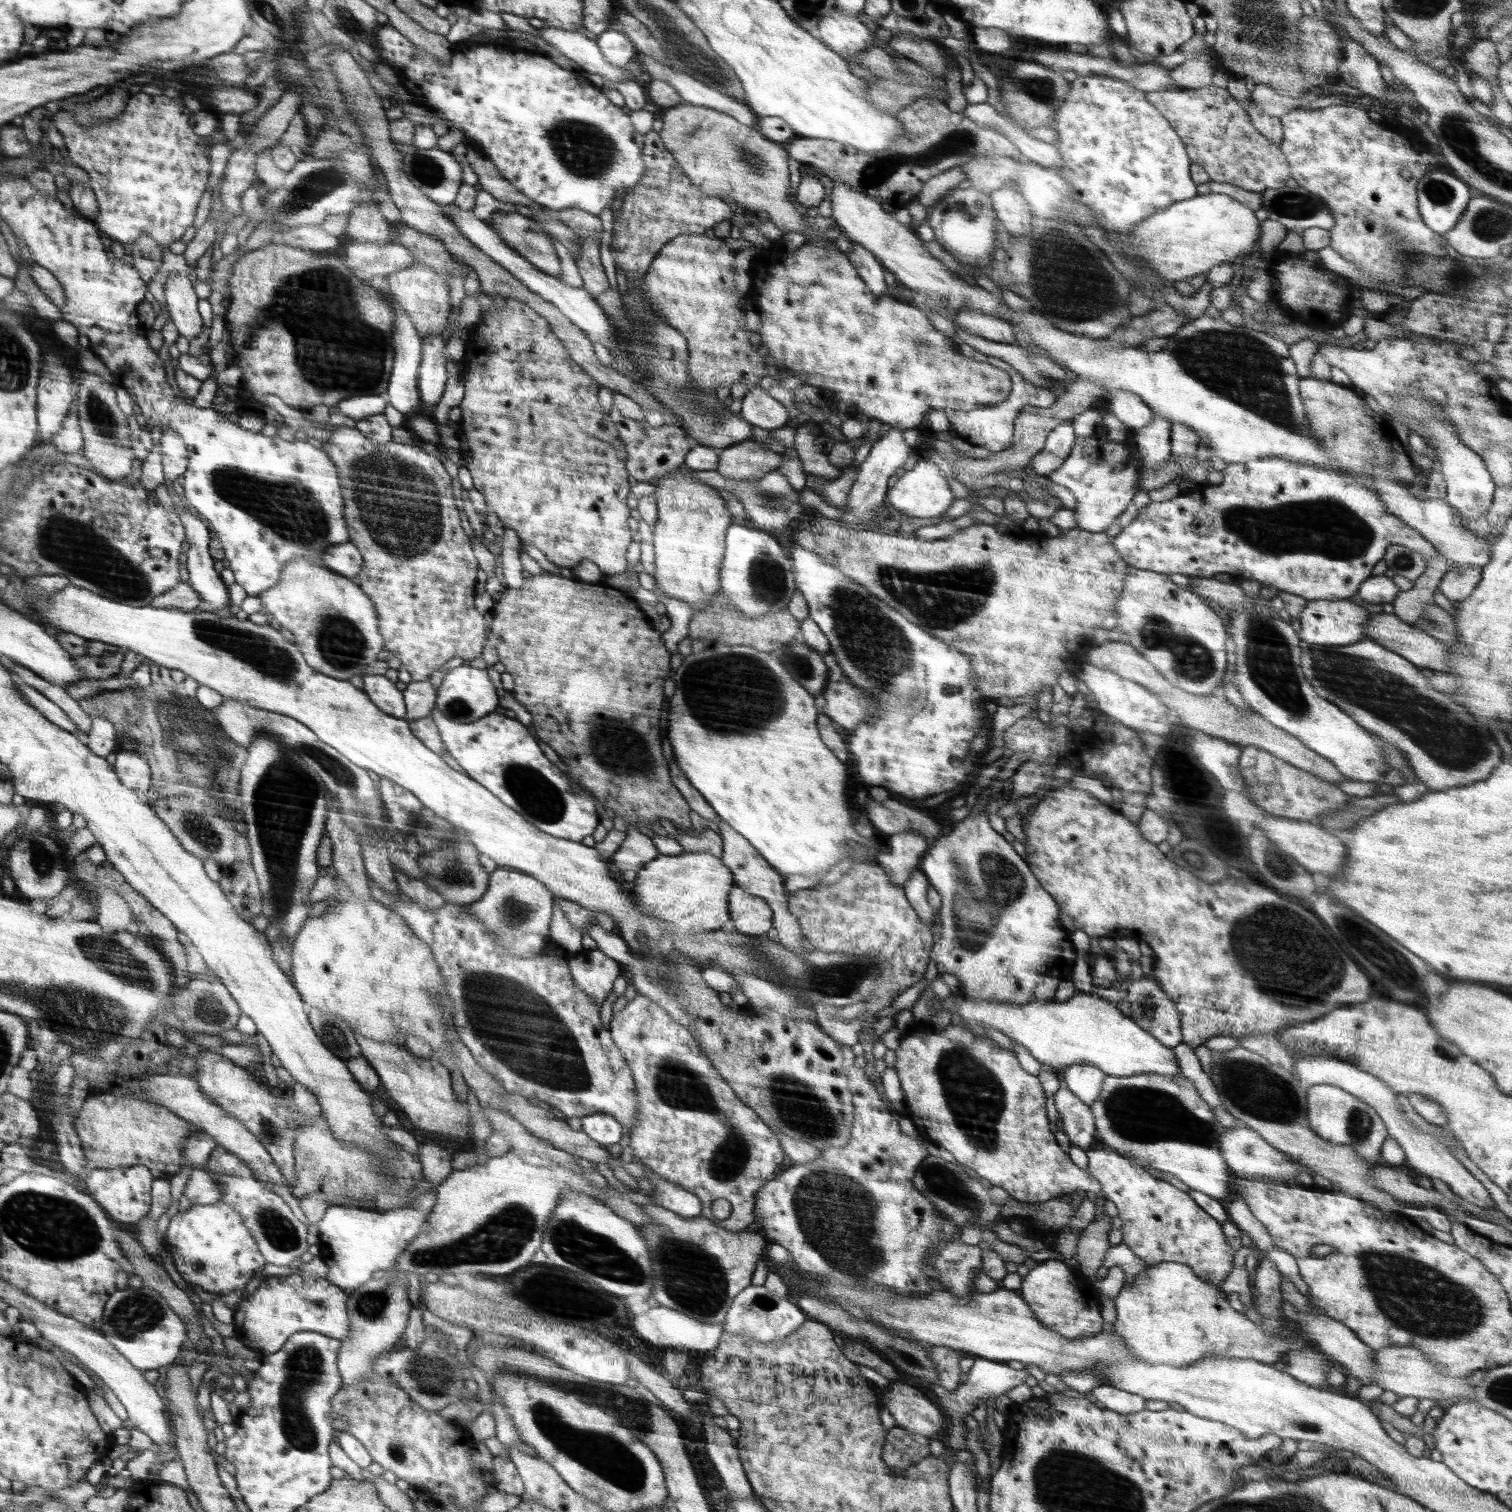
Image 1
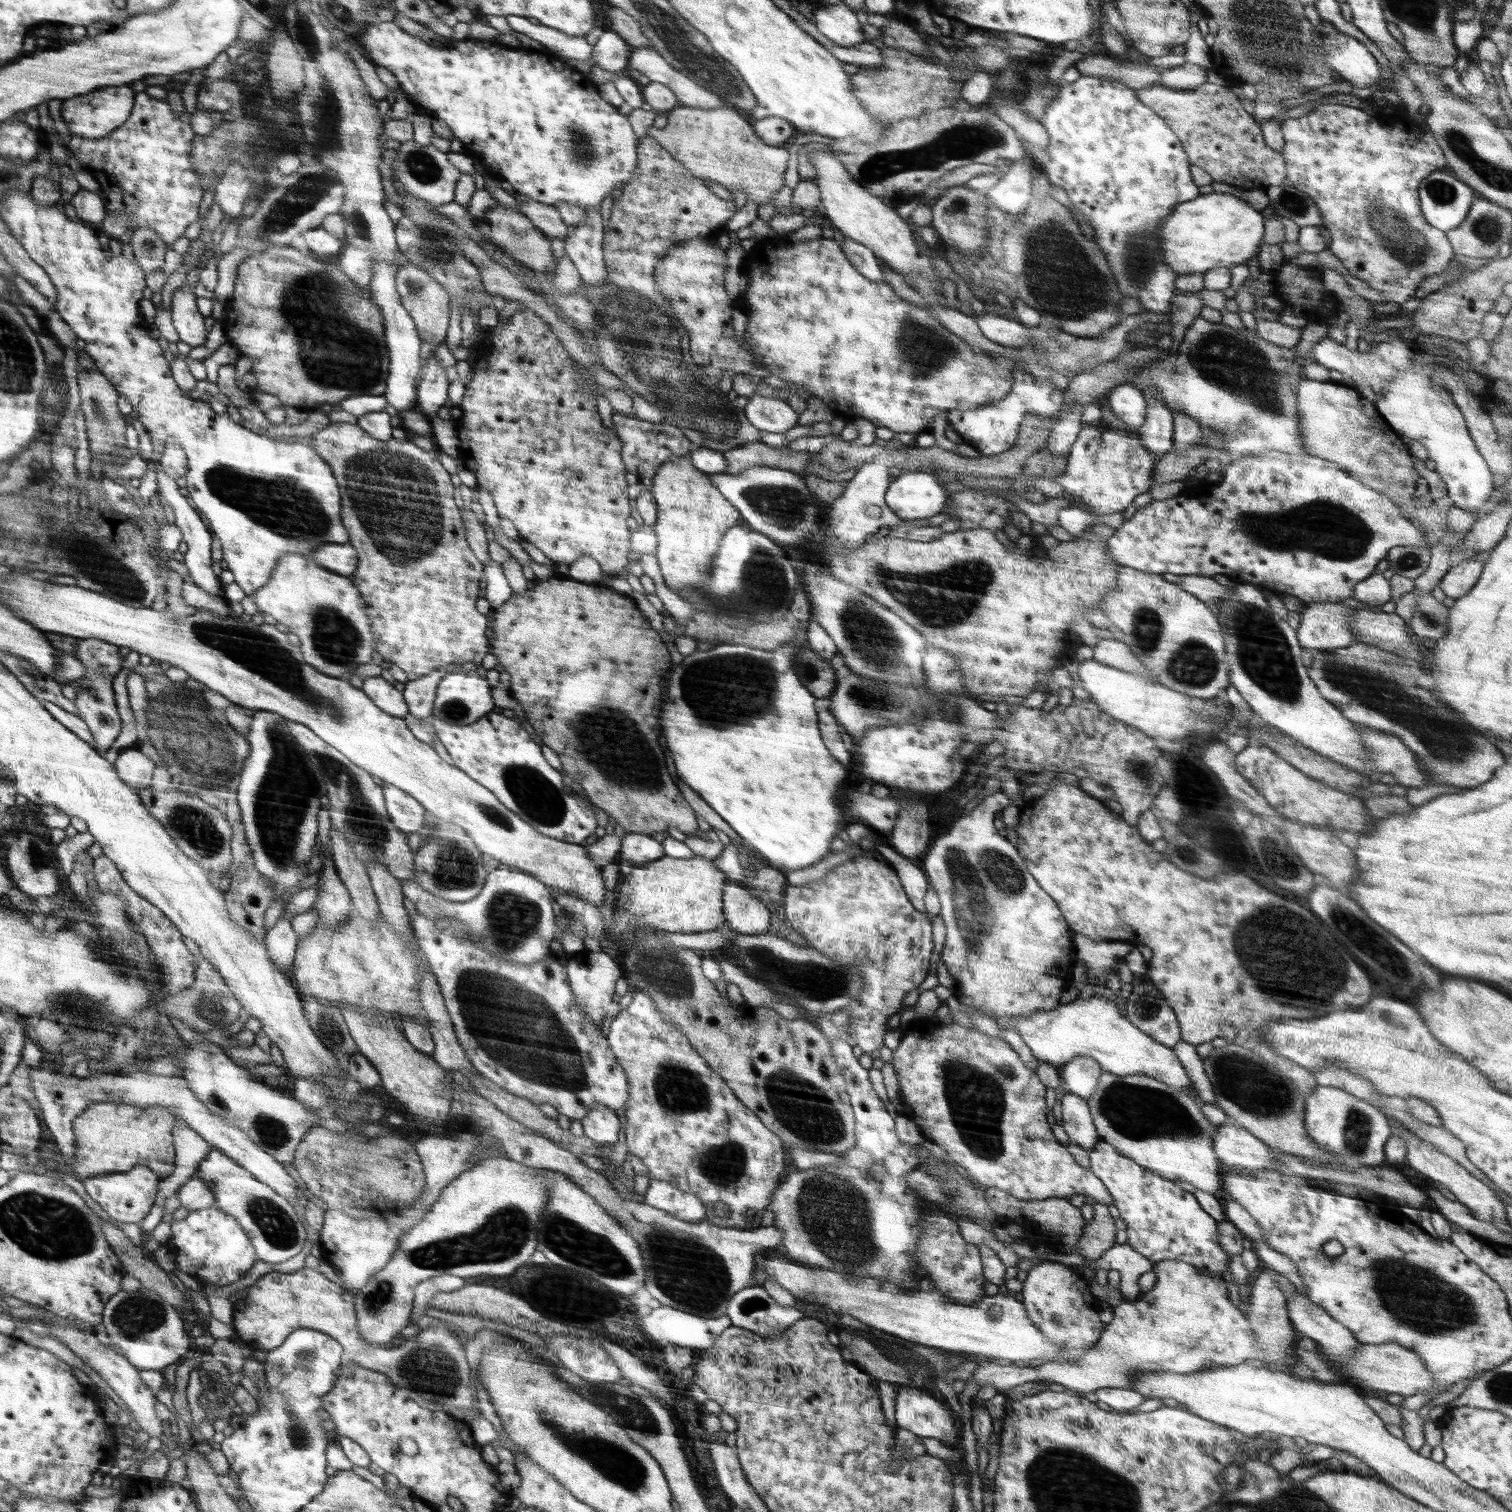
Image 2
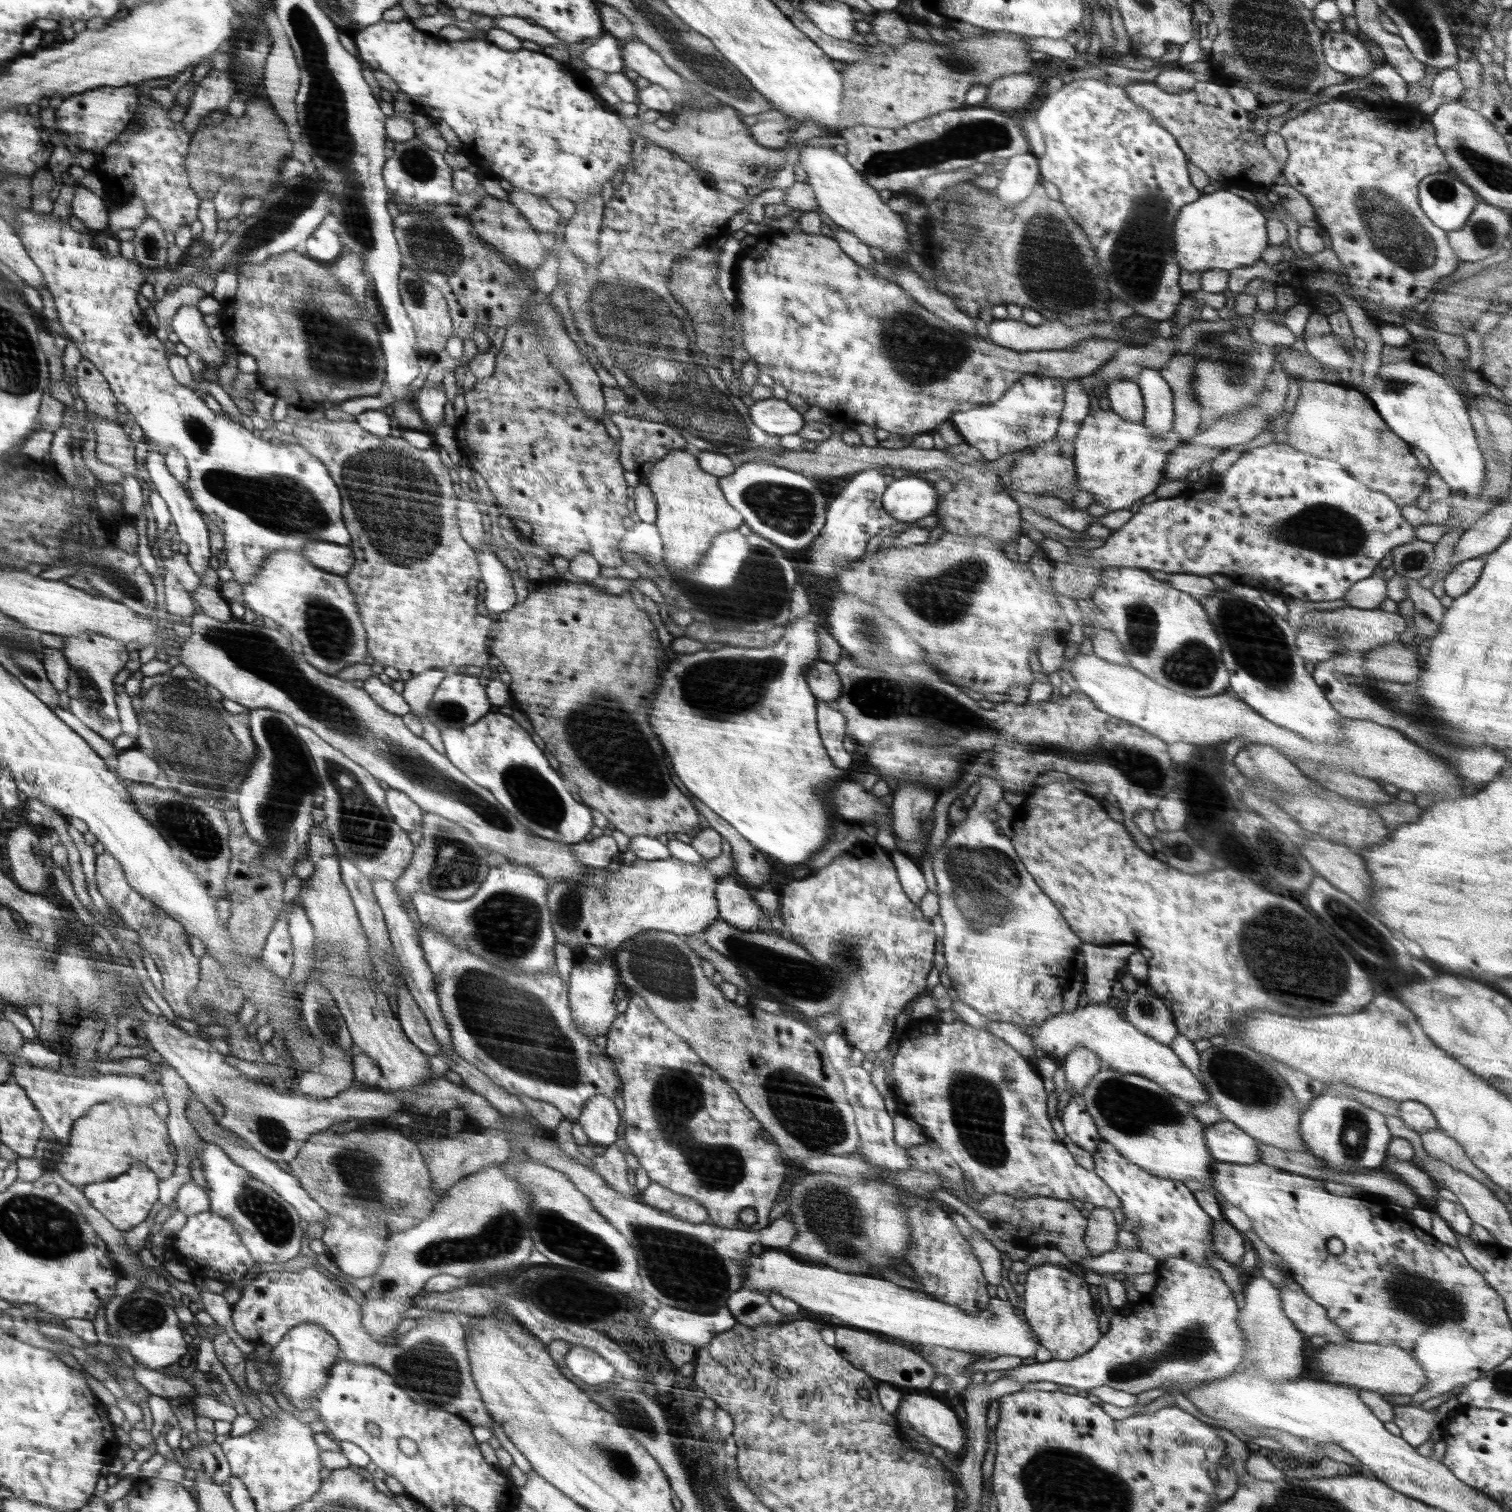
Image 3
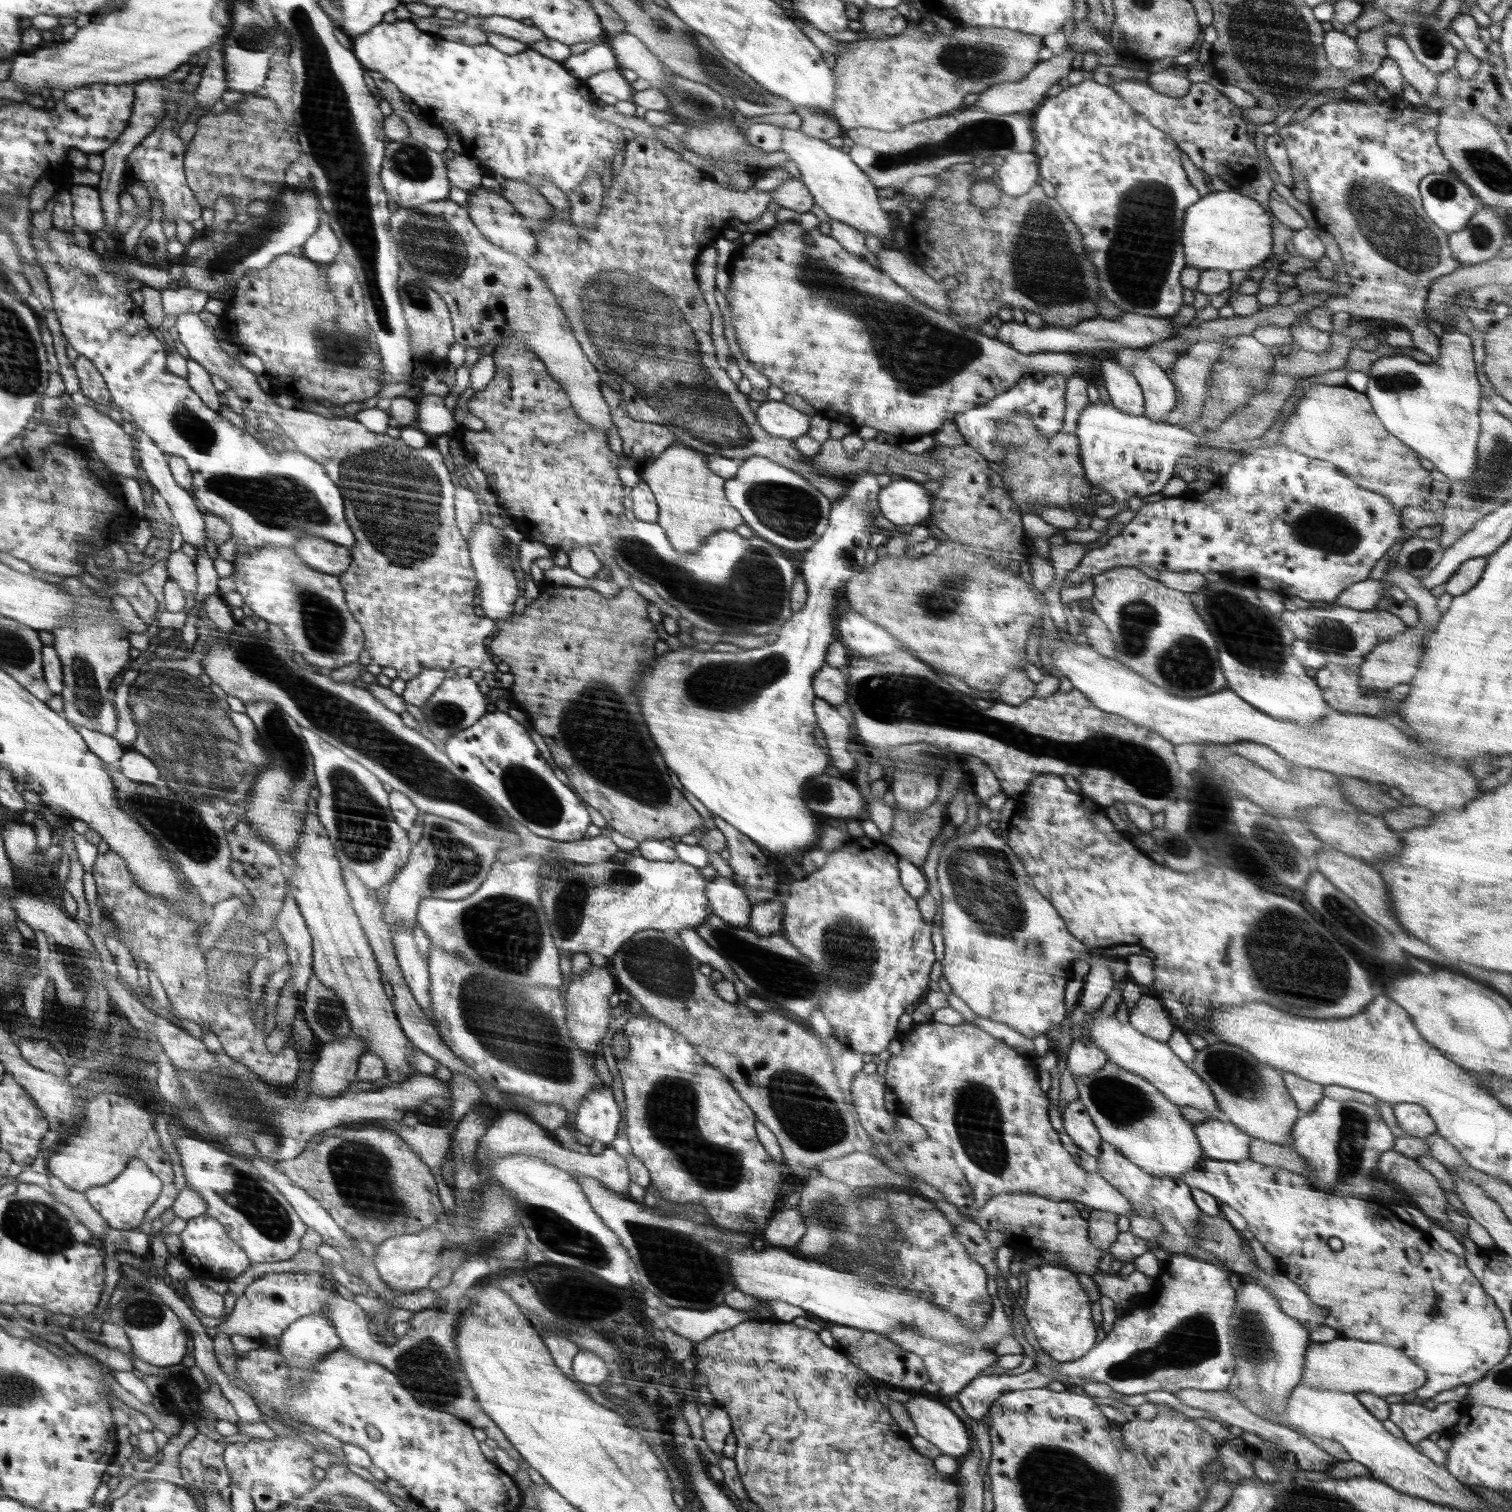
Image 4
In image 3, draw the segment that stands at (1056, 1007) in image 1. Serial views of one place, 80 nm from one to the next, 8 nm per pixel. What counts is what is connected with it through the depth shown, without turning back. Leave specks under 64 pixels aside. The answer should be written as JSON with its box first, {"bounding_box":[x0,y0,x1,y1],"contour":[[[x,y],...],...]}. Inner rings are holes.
{"bounding_box":[1027,1002,1211,1104],"contour":[[[1107,1002],[1100,1004],[1088,1003],[1085,1007],[1077,1006],[1077,1009],[1067,1013],[1066,1011],[1047,1018],[1040,1026],[1027,1028],[1028,1034],[1035,1048],[1039,1046],[1045,1052],[1045,1056],[1052,1057],[1058,1062],[1062,1062],[1073,1048],[1084,1046],[1095,1052],[1101,1060],[1102,1069],[1112,1069],[1124,1074],[1137,1074],[1157,1082],[1166,1089],[1172,1096],[1176,1096],[1192,1104],[1211,1103],[1207,1090],[1203,1084],[1194,1076],[1194,1073],[1178,1058],[1178,1055],[1166,1043],[1158,1042],[1146,1033],[1140,1032],[1130,1024],[1122,1013],[1118,1013],[1114,1007],[1110,1007]]]}

